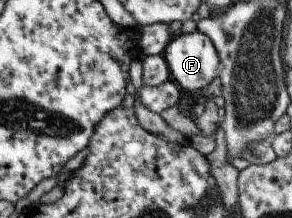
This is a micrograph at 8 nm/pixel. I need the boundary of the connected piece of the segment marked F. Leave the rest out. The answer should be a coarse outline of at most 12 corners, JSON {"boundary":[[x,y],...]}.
{"boundary":[[175,33],[162,56],[185,96],[220,67],[212,41]]}

